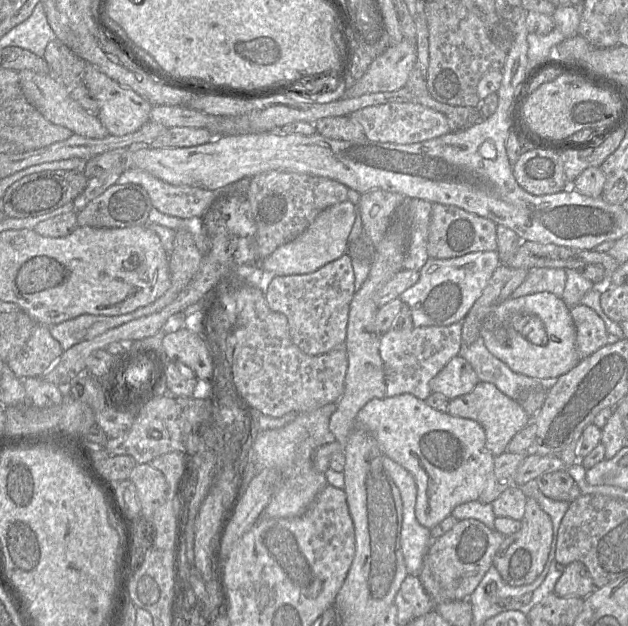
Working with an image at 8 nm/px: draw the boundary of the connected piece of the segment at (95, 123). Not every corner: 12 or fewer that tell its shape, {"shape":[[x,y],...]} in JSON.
{"shape":[[18,71],[26,99],[74,134],[109,131],[51,74]]}

